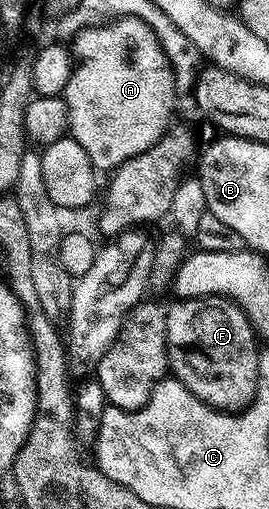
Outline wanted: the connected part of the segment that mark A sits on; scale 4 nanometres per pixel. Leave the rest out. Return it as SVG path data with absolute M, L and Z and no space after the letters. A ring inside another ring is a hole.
M116 17L111 21L100 21L97 27L78 32L76 40L70 43L74 66L62 96L68 106L68 130L71 138L76 139L82 149L86 149L90 161L100 173L115 171L135 155L141 155L155 145L169 130L173 122L172 110L178 102L176 74L172 71L169 52L164 52L151 25L138 18Z

